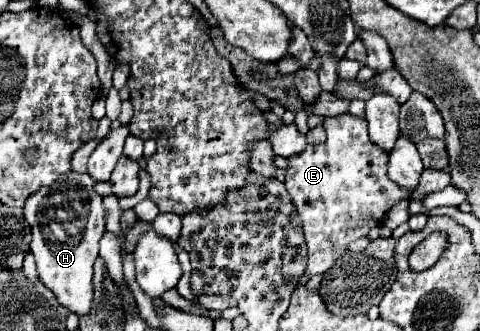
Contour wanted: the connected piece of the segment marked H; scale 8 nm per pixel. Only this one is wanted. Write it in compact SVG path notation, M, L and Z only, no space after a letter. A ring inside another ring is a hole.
M68 172L62 174L52 186L40 188L36 194L32 194L24 204L24 220L32 228L32 242L30 252L36 258L38 276L44 286L48 286L56 298L72 312L86 314L92 306L92 264L98 258L98 240L106 232L104 228L104 202L102 196L94 190L96 182L90 178L88 172Z

